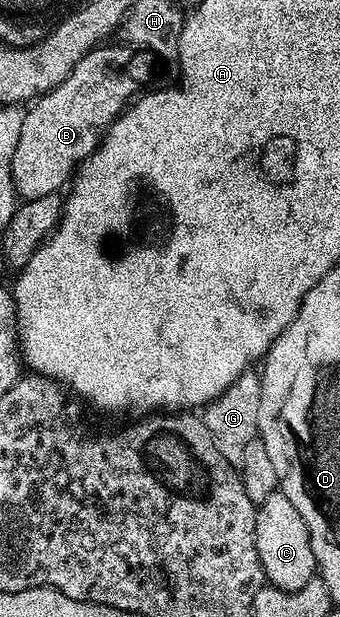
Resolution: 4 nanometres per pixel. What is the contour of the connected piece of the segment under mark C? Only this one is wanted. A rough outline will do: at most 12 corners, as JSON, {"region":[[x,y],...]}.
{"region":[[283,492],[256,511],[254,540],[267,585],[317,577],[310,536]]}

